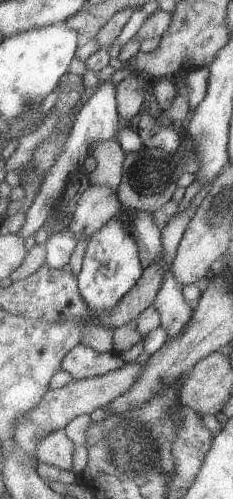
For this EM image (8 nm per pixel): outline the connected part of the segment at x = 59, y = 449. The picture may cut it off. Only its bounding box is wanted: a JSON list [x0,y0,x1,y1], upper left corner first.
[37,429,75,471]

